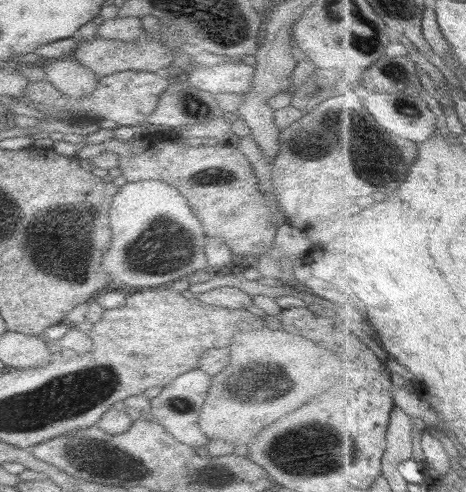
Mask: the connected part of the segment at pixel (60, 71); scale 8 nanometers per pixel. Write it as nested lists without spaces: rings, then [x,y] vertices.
[[[70,56],[50,60],[50,62],[42,67],[46,73],[45,79],[67,98],[81,98],[95,89],[96,75]]]

